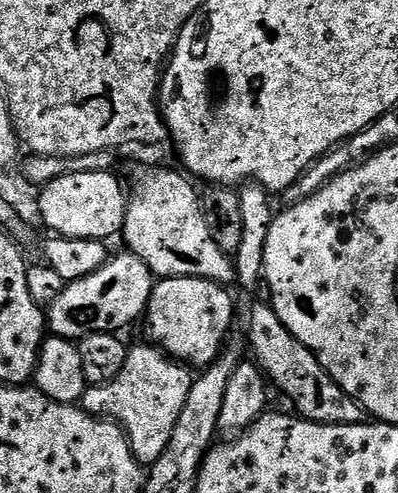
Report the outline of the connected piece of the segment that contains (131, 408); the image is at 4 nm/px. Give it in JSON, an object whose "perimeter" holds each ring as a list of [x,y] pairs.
{"perimeter":[[[155,344],[129,348],[122,371],[108,385],[97,385],[86,393],[87,412],[94,417],[116,422],[123,429],[132,448],[132,454],[141,466],[150,467],[166,451],[170,435],[174,435],[174,423],[186,407],[186,395],[194,380],[187,364],[168,356]]]}

